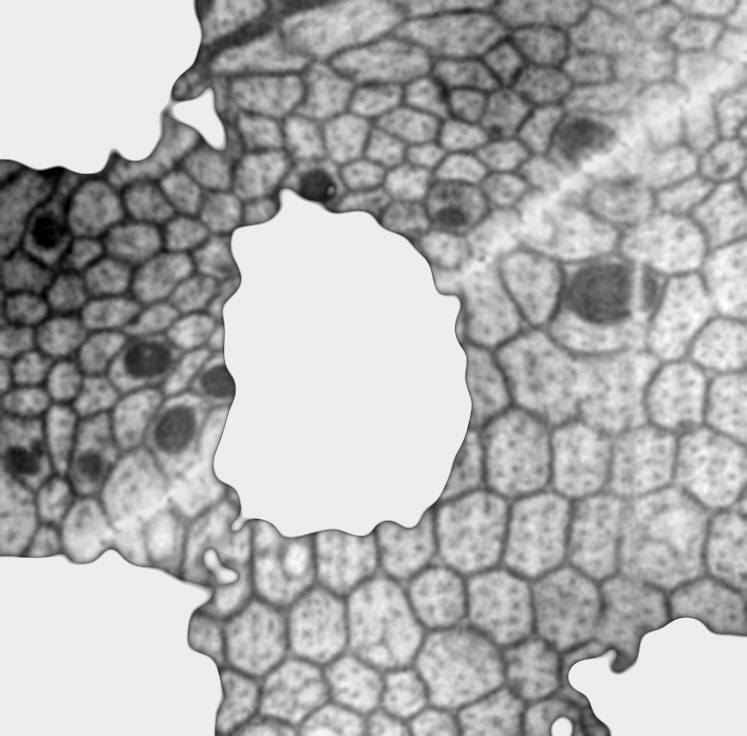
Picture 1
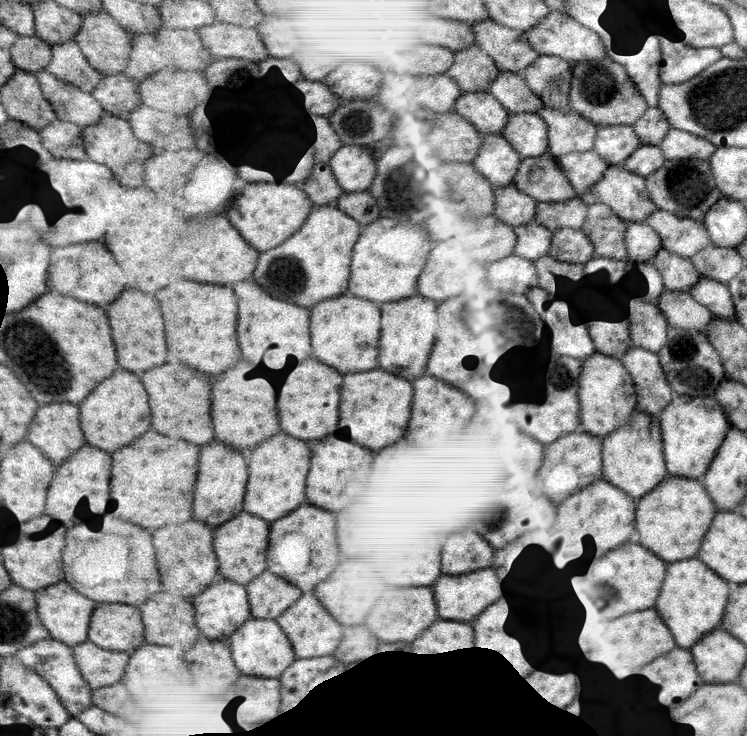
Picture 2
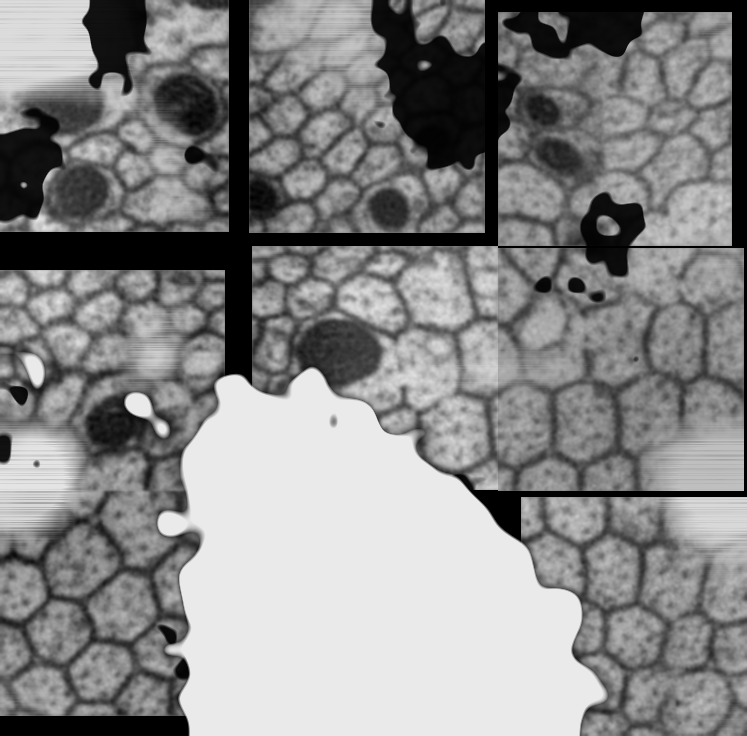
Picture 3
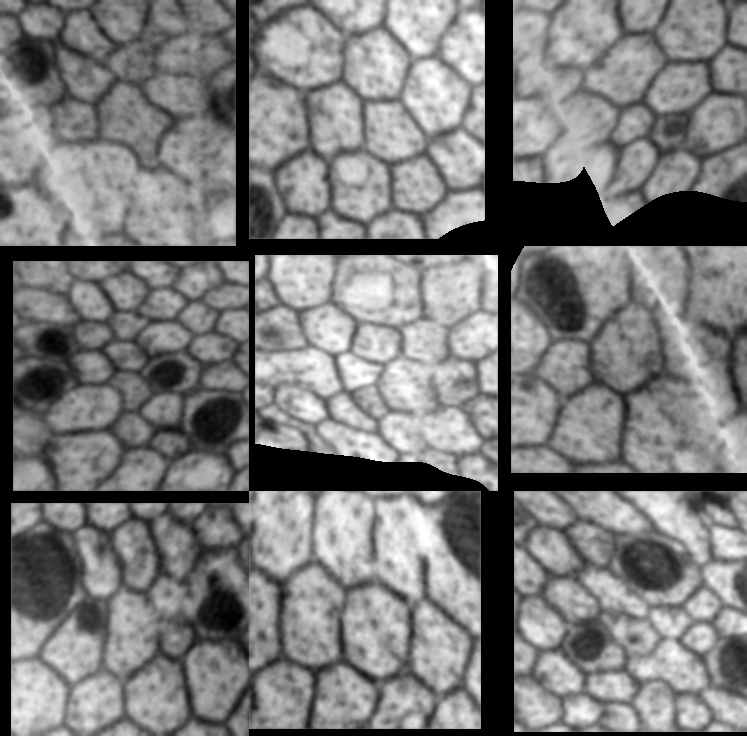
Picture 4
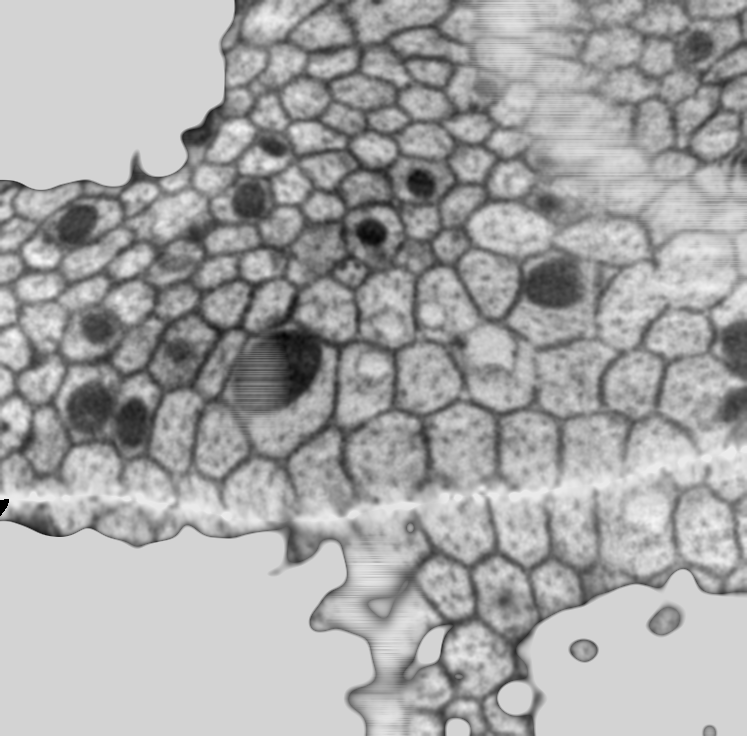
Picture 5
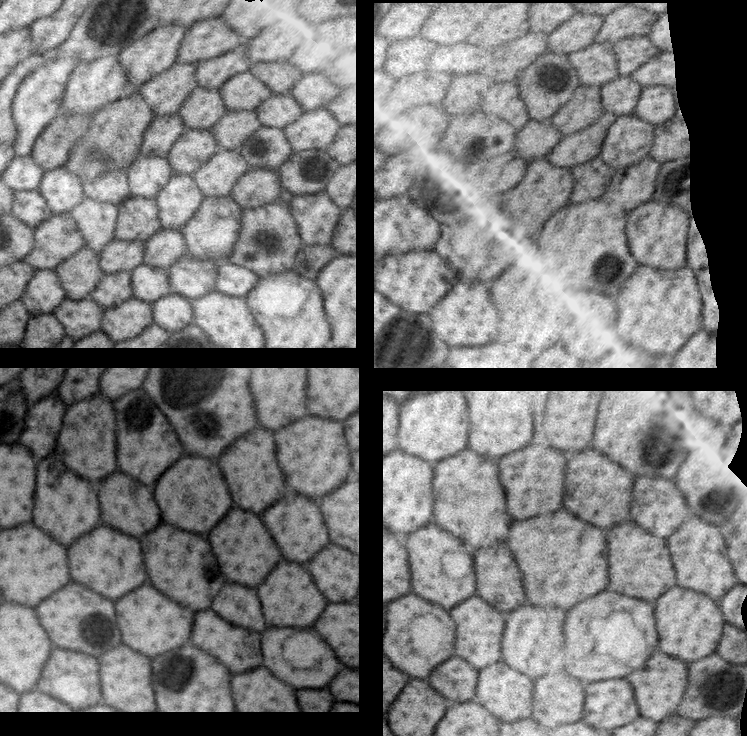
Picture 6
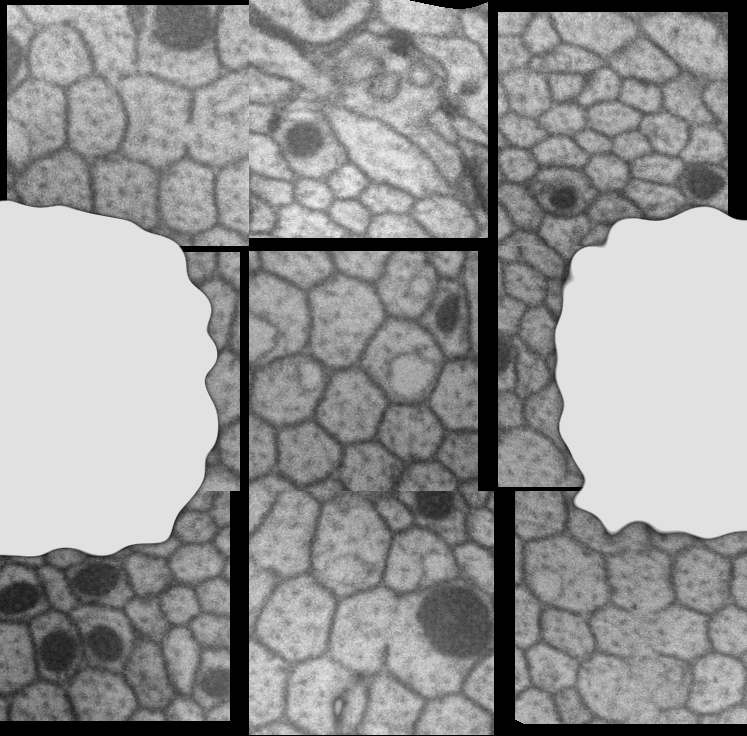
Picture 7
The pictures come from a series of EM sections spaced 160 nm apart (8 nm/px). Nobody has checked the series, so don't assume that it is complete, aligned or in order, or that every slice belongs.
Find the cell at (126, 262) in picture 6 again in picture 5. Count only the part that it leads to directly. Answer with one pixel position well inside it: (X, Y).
(224, 239)

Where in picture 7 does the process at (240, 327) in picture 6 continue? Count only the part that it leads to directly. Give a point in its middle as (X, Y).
(418, 558)

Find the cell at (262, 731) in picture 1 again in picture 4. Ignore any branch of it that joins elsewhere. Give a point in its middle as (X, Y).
(305, 187)

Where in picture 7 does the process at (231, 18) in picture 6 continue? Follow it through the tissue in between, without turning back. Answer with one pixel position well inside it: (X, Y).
(580, 24)

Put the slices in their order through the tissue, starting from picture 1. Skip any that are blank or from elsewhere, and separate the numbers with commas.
1, 7, 5, 3, 4, 2, 6

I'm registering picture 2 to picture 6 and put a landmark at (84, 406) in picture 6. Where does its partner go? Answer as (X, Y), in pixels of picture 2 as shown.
(613, 371)

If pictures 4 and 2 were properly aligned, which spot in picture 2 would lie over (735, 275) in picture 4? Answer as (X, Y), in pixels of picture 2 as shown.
(211, 321)

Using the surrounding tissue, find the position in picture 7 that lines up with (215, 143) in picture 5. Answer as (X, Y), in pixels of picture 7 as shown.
(275, 164)

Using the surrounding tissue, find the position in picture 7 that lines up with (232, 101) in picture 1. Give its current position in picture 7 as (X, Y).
(282, 89)

